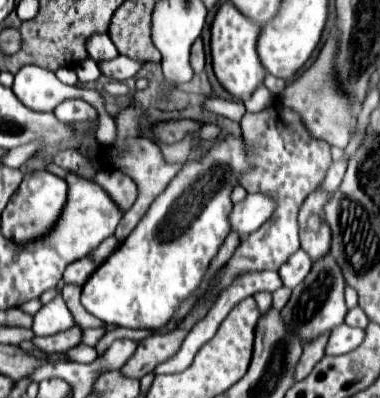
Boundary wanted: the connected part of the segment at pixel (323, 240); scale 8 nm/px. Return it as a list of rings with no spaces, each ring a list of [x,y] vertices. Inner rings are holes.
[[[317,190],[309,194],[309,198],[303,202],[299,210],[299,226],[301,226],[301,248],[309,254],[309,258],[315,262],[329,254],[329,242],[331,232],[323,218],[323,206],[329,200],[329,192]]]

